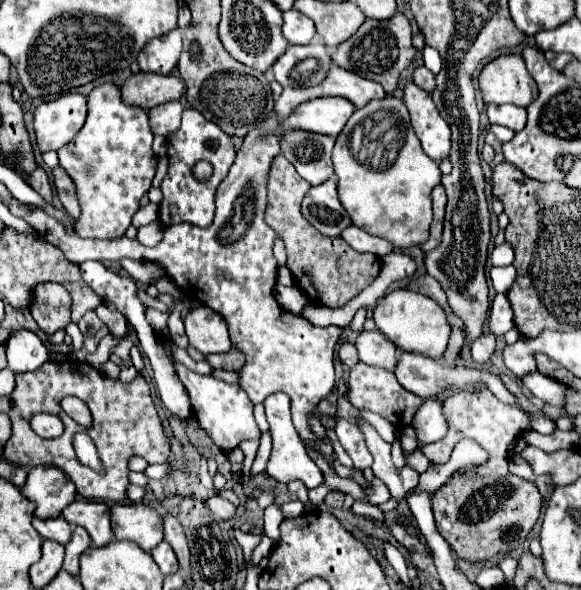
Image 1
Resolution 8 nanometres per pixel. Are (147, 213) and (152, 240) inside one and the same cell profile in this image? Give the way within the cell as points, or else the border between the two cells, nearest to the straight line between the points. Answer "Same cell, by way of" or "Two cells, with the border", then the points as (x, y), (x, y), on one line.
Two cells, with the border (138, 229), (141, 228), (141, 226), (146, 226), (147, 224), (150, 224), (152, 221), (158, 219)

